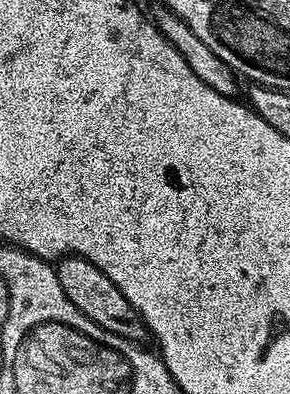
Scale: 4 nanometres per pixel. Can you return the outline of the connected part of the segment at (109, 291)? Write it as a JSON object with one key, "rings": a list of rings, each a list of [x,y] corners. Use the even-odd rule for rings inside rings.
{"rings":[[[70,255],[60,258],[55,268],[59,287],[63,287],[63,295],[67,295],[67,299],[71,299],[71,303],[75,303],[75,307],[79,307],[79,311],[83,311],[83,315],[91,319],[91,323],[128,341],[144,342],[144,337],[147,337],[145,320],[131,303],[127,303],[123,291],[119,291],[119,287],[115,287],[115,283],[111,283],[111,279],[107,279],[107,275],[103,275],[99,267],[95,267],[95,263]]]}

